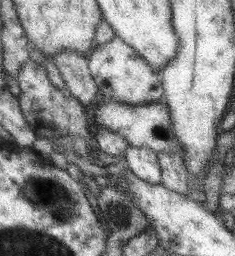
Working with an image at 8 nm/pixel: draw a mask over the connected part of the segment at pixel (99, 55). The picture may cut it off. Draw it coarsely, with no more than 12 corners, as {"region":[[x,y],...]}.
{"region":[[115,36],[88,59],[102,98],[163,100],[153,67]]}

